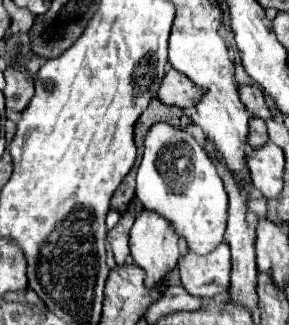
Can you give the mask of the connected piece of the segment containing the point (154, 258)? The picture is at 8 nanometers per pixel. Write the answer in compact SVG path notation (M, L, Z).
M147 208L141 210L141 214L137 216L133 228L131 228L131 256L133 262L145 270L147 278L145 284L149 288L157 288L157 284L161 286L165 276L171 274L177 268L177 260L183 252L187 252L187 244L183 240L183 236L177 236L175 228L169 224L169 220L165 220L163 216L157 216L157 212L149 212Z

